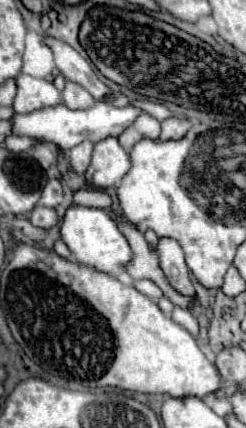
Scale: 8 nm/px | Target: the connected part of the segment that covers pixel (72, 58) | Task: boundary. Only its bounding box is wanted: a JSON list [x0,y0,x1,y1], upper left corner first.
[45,38,113,102]

